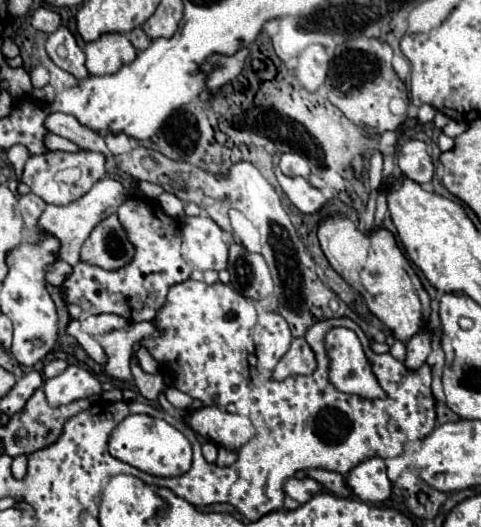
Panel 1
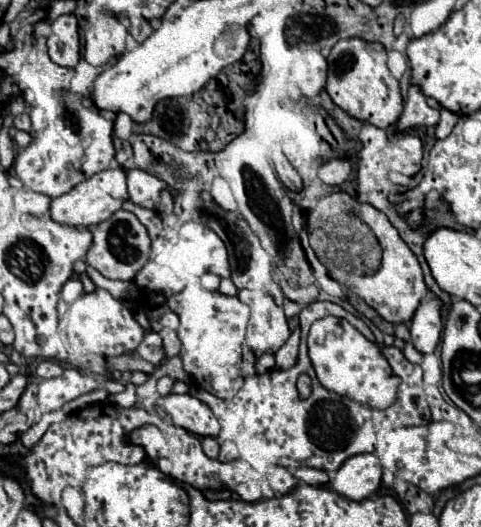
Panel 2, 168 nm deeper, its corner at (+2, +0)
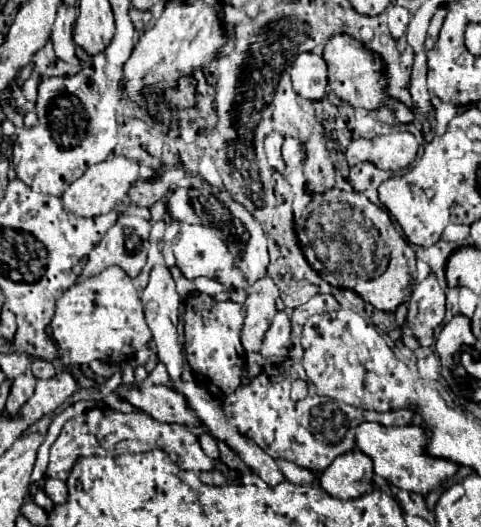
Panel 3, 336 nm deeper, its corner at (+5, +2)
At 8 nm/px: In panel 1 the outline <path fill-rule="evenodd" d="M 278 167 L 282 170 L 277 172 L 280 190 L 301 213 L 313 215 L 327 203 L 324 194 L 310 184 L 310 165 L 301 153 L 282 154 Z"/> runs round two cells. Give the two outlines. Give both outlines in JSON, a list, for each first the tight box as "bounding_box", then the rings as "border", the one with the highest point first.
[{"bounding_box":[278,154,310,178],"border":[[[282,154],[280,156],[280,163],[278,167],[282,170],[283,174],[292,177],[308,178],[310,176],[310,165],[308,160],[305,160],[300,154]]]},{"bounding_box":[277,172,327,215],"border":[[[277,172],[277,180],[280,190],[283,190],[292,205],[305,215],[313,215],[327,203],[324,194],[311,185],[308,178],[286,176],[283,172]]]}]

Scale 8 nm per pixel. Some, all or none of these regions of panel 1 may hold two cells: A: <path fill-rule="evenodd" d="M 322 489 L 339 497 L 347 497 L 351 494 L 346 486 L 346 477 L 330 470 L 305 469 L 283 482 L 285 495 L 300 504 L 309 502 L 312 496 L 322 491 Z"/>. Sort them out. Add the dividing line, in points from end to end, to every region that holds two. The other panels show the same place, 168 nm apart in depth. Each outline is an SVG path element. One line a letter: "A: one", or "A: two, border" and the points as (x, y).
A: two, border (295, 476), (299, 478), (312, 477), (322, 488)

